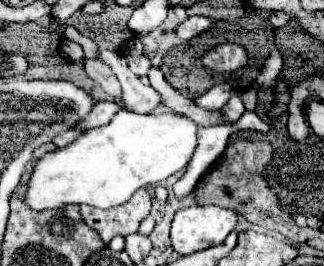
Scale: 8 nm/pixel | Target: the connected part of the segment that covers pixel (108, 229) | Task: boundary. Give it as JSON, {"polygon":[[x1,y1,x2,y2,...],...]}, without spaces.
{"polygon":[[147,189,135,191,127,203,107,211,81,205,83,221,101,235,105,245,109,245,109,241,115,235,127,237,131,233,137,233,139,223,149,215,149,211,151,211,151,195]]}

